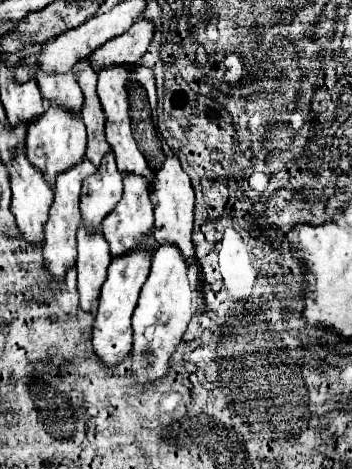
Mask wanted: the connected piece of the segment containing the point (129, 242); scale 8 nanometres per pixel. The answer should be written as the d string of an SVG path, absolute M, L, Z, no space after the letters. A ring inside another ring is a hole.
M123 175L123 183L125 183L123 199L105 217L105 221L101 225L101 231L103 231L109 247L111 247L113 257L121 257L125 253L143 249L145 247L145 237L149 237L153 233L153 205L149 201L147 181L143 177L137 177L137 175Z

